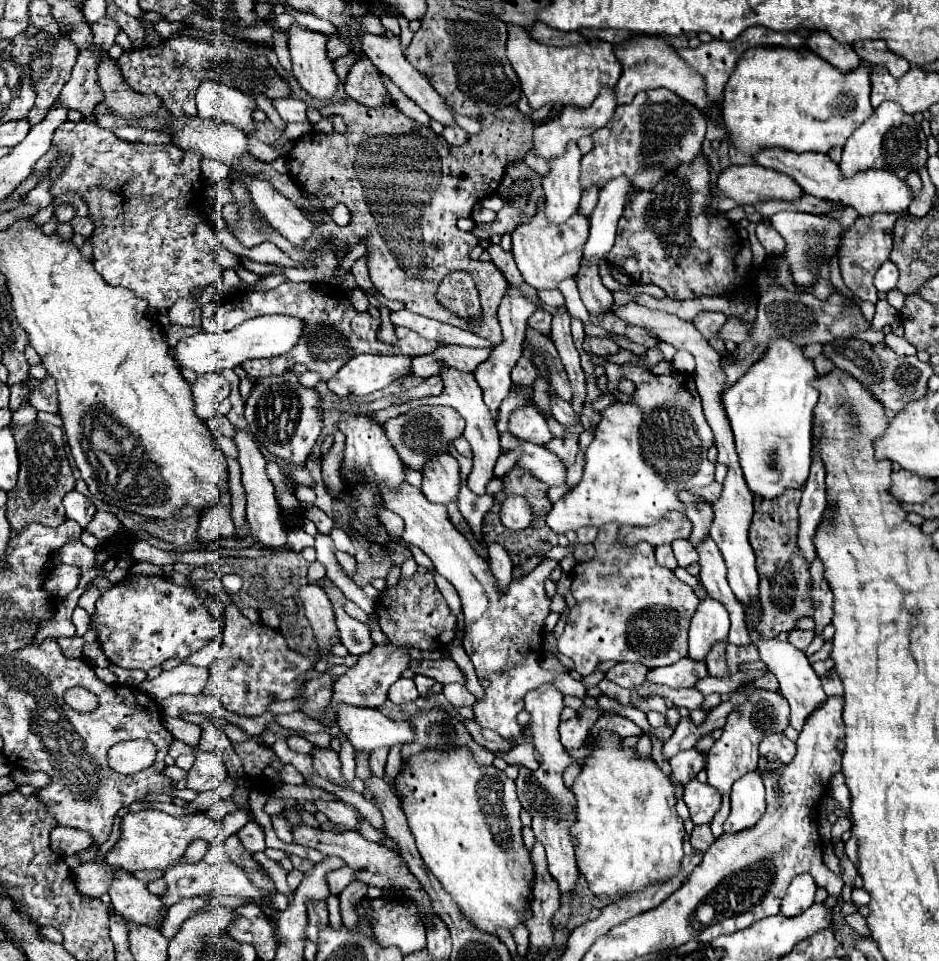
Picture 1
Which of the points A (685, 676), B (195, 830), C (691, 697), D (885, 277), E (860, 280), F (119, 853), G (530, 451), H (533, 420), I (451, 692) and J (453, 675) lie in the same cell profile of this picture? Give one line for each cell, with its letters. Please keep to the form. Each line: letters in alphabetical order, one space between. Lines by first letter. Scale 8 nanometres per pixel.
A
B F
C
D
E
G
H
I
J

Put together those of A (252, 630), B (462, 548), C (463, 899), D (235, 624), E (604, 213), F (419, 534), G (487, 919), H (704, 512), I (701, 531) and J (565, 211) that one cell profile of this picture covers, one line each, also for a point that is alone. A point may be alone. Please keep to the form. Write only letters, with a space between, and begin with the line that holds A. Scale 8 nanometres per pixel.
A D
B F
C G
E
H I
J

